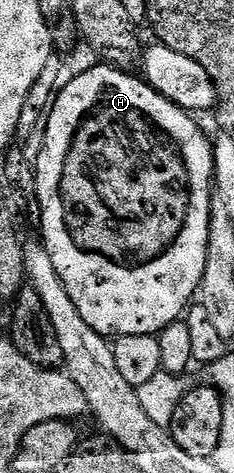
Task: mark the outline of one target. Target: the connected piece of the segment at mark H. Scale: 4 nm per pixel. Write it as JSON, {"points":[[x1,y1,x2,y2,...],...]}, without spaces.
{"points":[[101,62,98,68,87,69,86,72,79,73,74,80,66,79,48,110,47,119,43,124,45,141,41,144,41,153,37,158,35,156,38,202,41,203,39,225,43,243,51,254,51,262,55,262,55,270,59,270,59,278,63,278,63,286,67,286,67,294,71,294,71,302,75,302,79,314,83,314,83,322,87,322,91,330,106,338,131,334,157,336,168,324,175,323,177,319,178,323,186,315,191,304,189,299,198,295,207,266,209,223,215,207,215,171,211,140,205,137,204,130,193,121,196,119,188,111,156,92,140,75,129,75,133,74]]}

